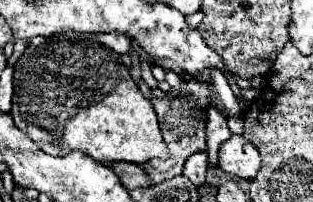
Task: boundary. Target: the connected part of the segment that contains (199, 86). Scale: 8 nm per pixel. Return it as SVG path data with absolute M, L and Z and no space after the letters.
M185 71L181 73L181 79L183 79L185 85L181 85L177 89L167 89L165 99L151 99L151 105L157 113L157 117L163 119L161 121L163 123L161 125L163 141L167 143L167 147L171 151L171 157L167 161L147 161L143 165L153 183L161 183L161 181L173 179L175 175L181 175L187 157L191 153L206 150L207 109L217 105L217 99L213 95L213 89L211 89L209 81L205 81L201 77L195 77L195 75L189 75Z

